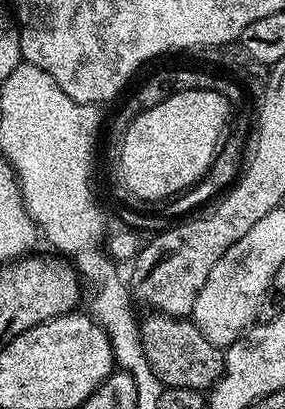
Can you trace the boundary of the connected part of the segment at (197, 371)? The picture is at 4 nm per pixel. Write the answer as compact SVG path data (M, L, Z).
M161 313L147 315L150 316L140 323L144 355L163 386L209 392L224 369L223 348L212 345L189 318Z

